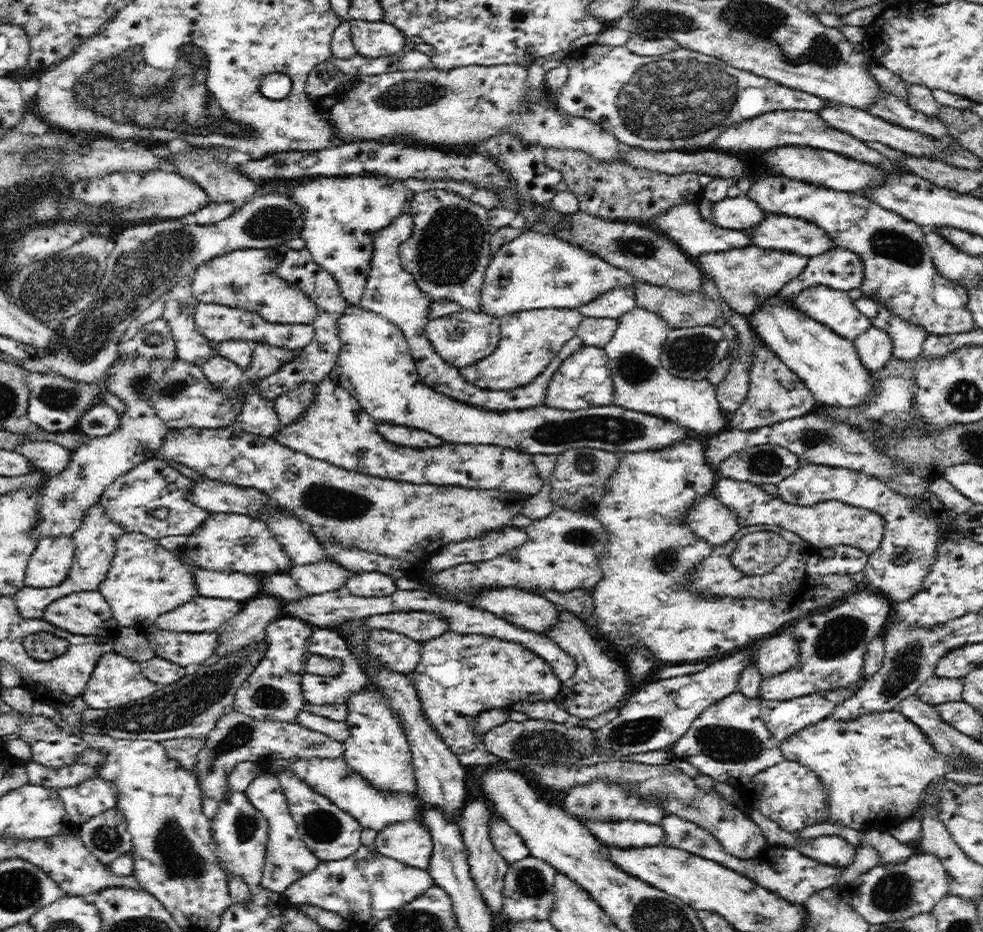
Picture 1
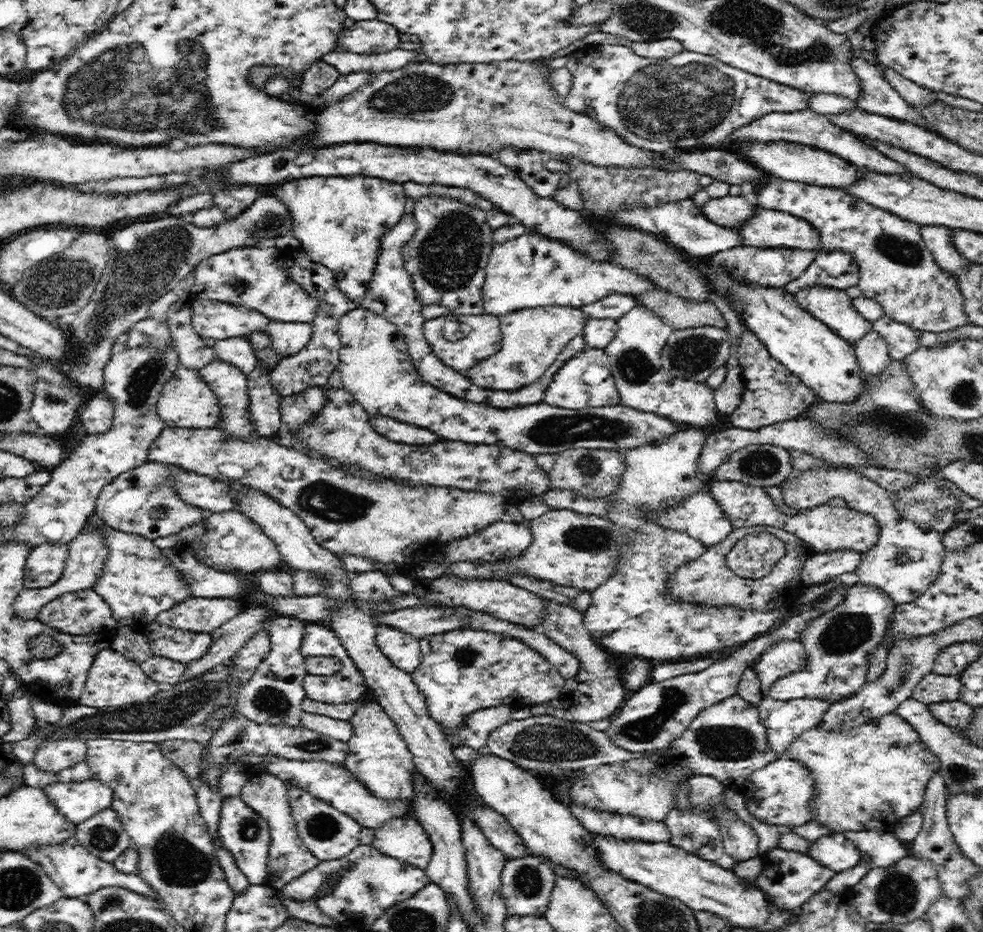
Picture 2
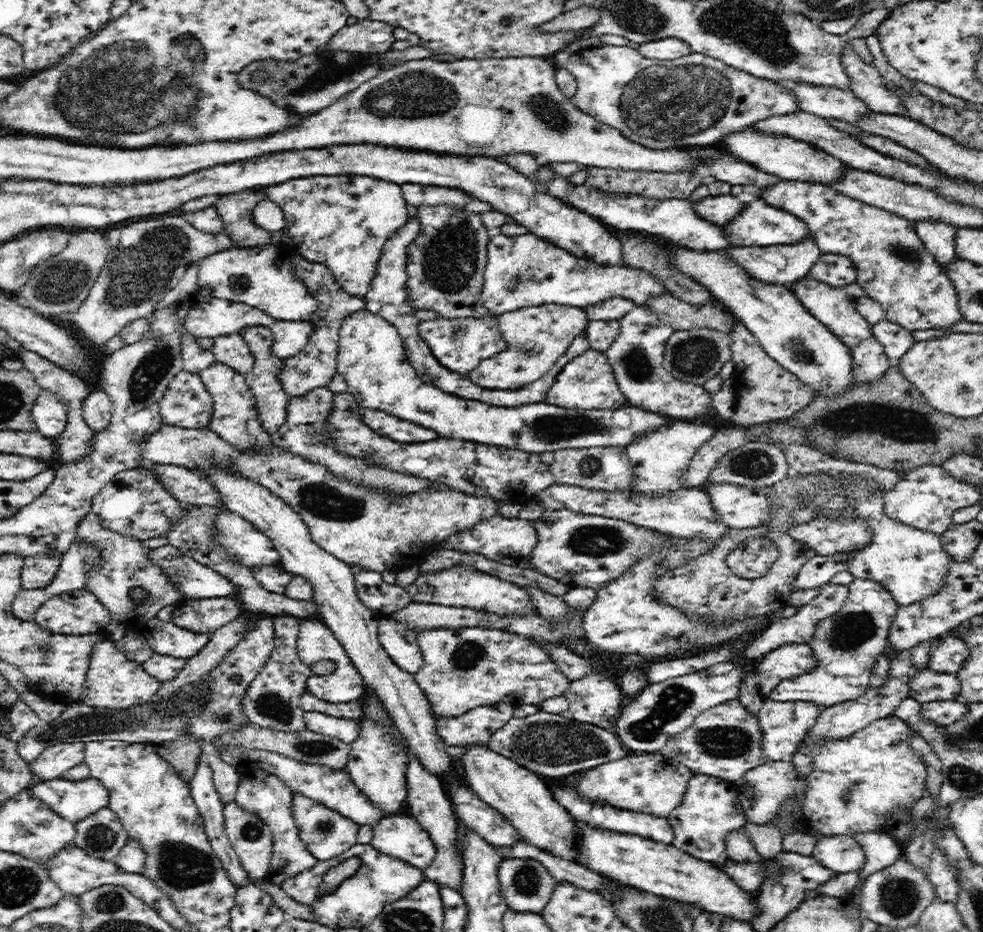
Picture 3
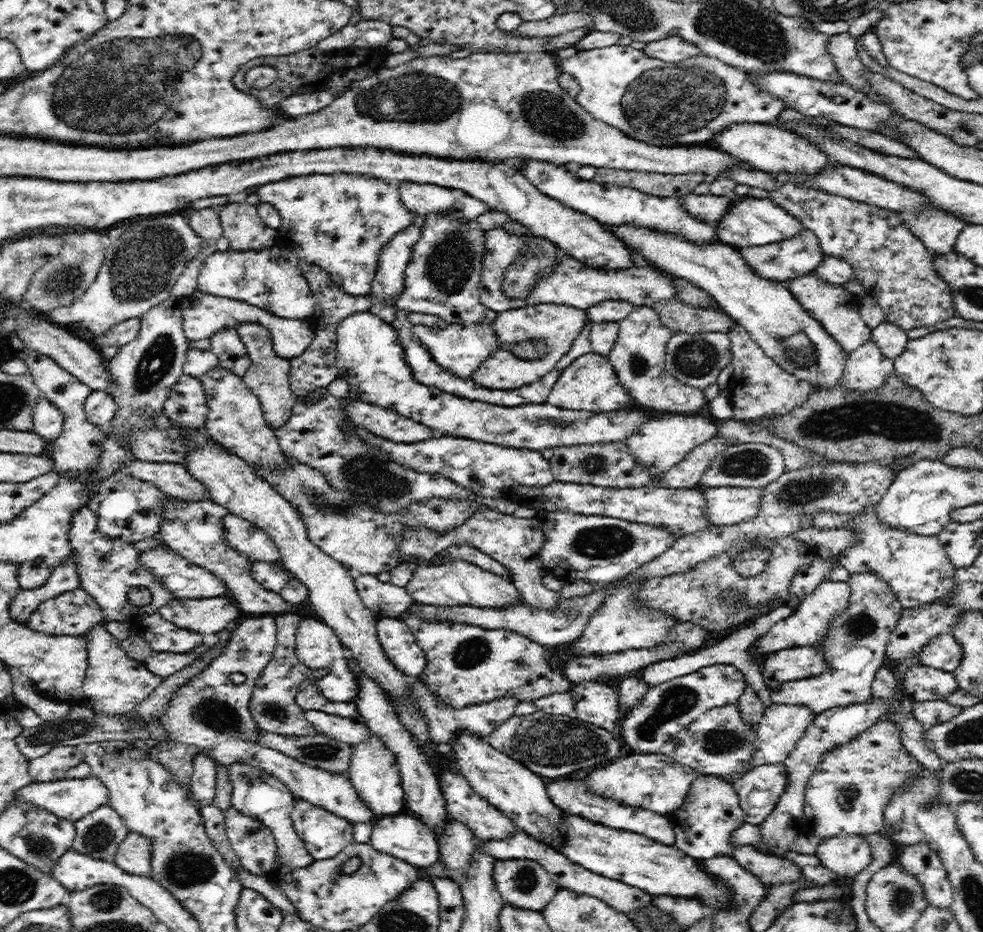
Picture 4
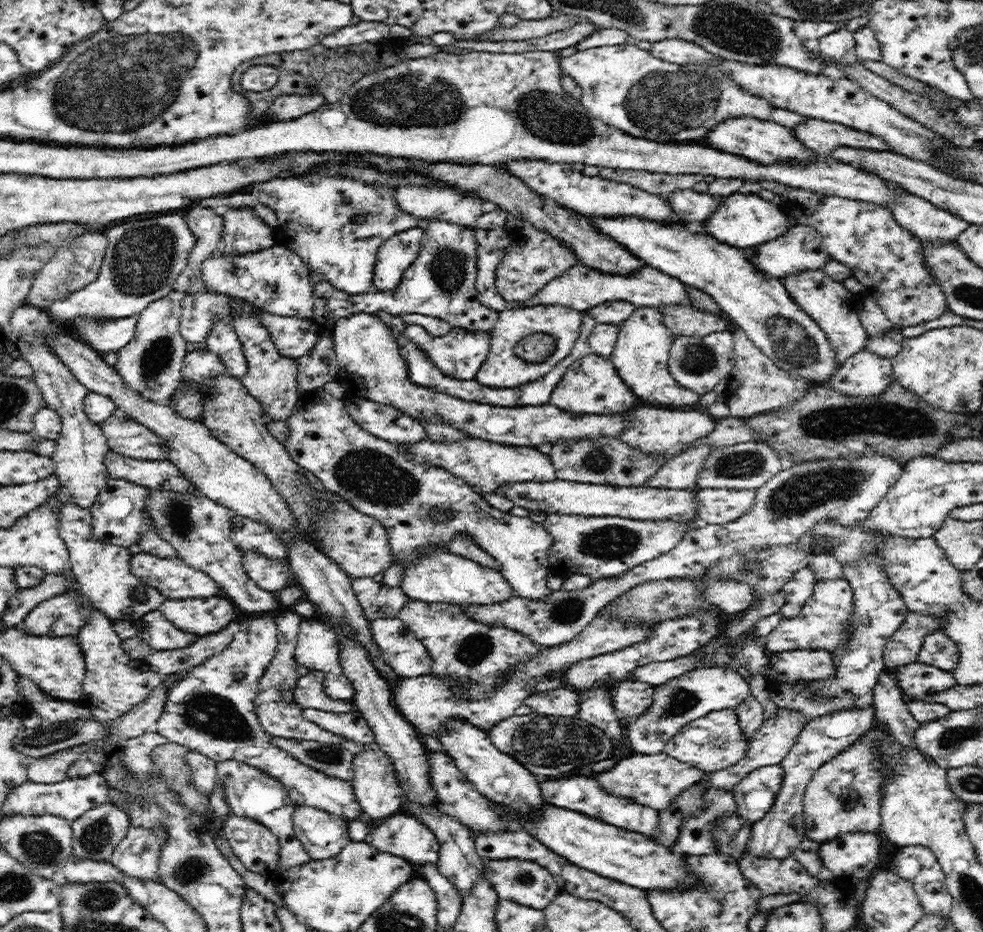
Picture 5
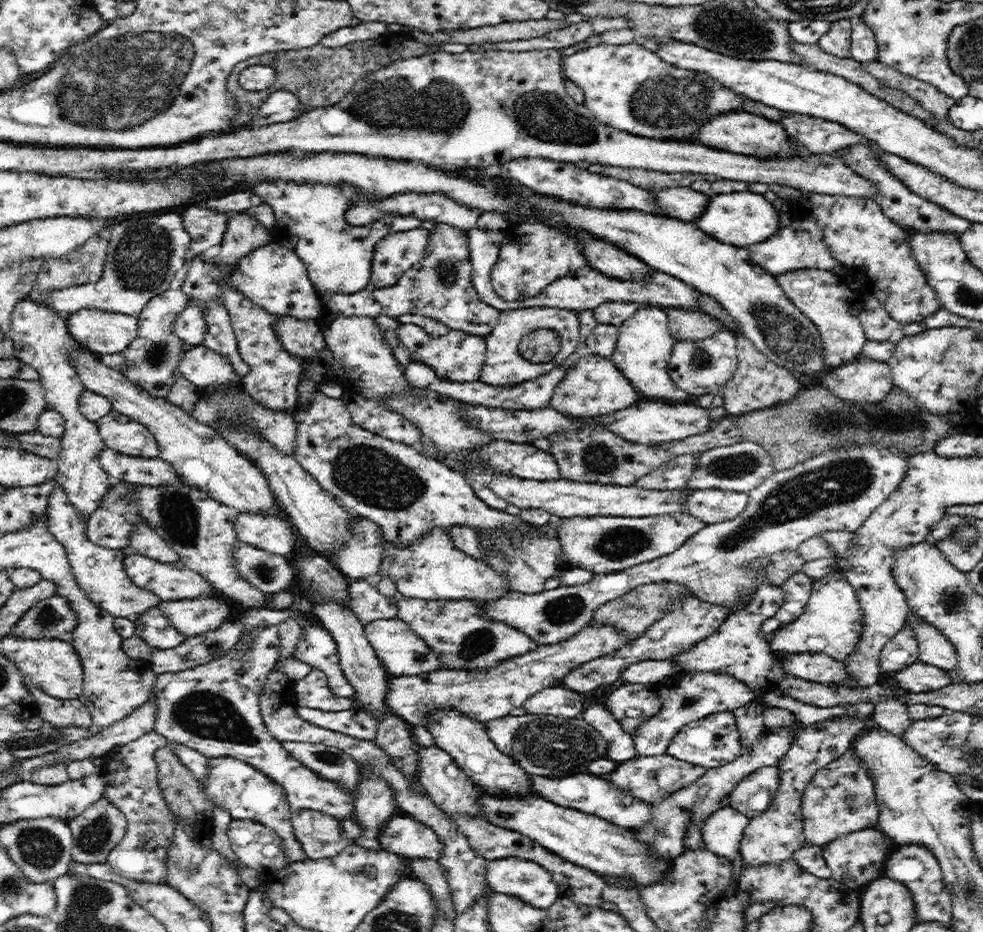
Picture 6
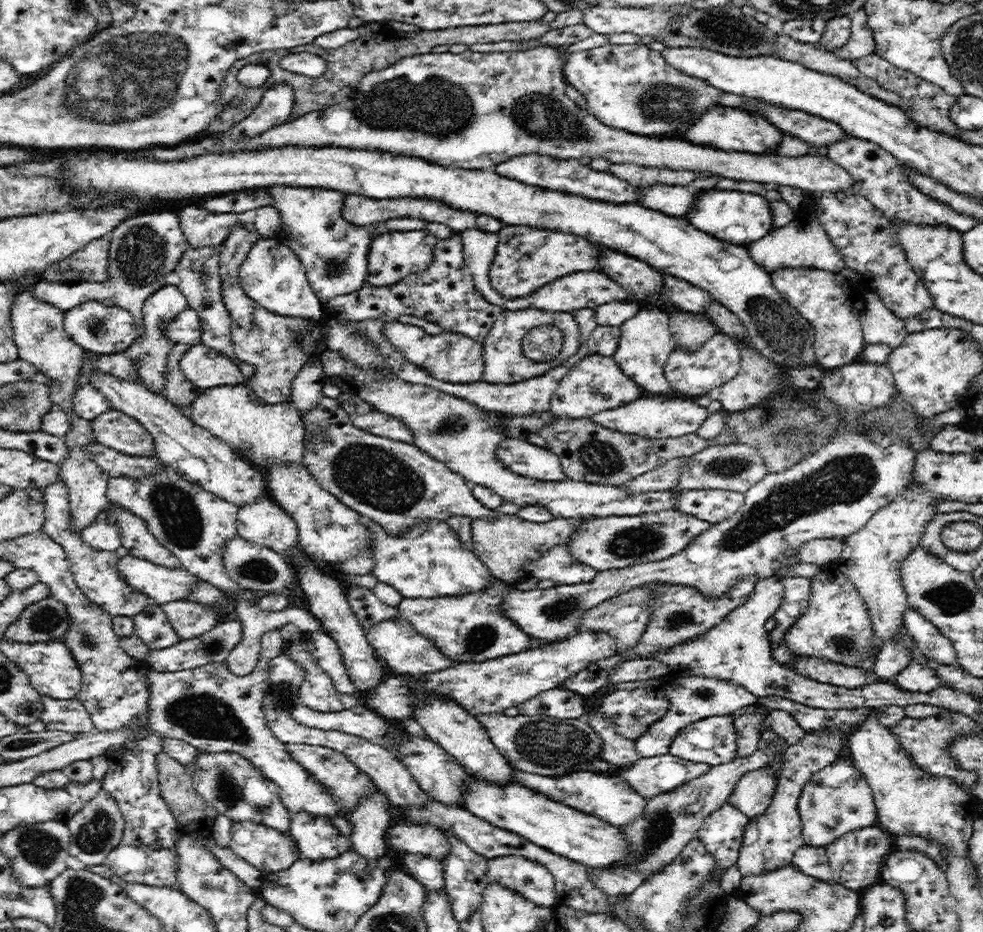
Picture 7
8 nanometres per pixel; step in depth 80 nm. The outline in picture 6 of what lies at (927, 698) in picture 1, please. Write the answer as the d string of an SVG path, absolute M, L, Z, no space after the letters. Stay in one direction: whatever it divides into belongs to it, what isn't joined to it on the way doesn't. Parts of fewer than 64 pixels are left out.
M920 660L896 671L892 677L900 691L906 694L931 693L954 683L951 672Z

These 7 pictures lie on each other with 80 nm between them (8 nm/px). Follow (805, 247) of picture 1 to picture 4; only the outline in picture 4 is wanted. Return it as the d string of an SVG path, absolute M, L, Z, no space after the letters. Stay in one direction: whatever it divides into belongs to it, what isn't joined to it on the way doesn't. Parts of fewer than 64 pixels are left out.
M746 198L742 202L736 202L736 206L731 210L732 214L728 213L726 218L718 224L721 242L724 245L742 248L772 245L797 237L797 234L804 229L802 221L774 204L768 198Z

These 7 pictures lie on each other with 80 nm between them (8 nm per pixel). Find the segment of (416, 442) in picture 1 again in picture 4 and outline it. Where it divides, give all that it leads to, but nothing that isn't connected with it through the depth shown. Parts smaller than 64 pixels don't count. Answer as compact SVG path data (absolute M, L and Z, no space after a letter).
M354 401L350 411L352 420L356 424L366 426L374 434L394 442L412 444L418 440L428 440L438 436L427 426L410 421L392 410L382 409L379 406Z

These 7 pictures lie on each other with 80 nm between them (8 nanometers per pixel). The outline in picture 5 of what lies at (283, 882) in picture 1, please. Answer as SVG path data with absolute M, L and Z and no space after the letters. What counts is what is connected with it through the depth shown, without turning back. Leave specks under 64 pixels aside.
M231 760L217 763L217 780L221 780L221 784L227 790L227 801L231 806L232 813L252 818L273 831L279 846L278 862L274 871L275 877L282 877L290 869L304 866L312 860L293 829L292 816L295 804L289 790L281 783L280 779L270 776L265 770L256 766Z

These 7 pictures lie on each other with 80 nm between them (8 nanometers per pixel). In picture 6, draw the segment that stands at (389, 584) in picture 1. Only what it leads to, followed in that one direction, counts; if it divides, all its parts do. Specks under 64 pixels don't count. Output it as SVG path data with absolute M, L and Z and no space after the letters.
M351 580L350 591L352 592L352 607L355 608L355 615L365 625L378 618L396 618L398 606L402 600L402 594L397 592L395 596L386 596L378 590L378 586L370 584L368 580Z

